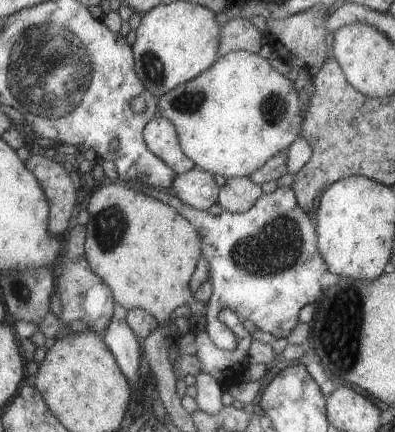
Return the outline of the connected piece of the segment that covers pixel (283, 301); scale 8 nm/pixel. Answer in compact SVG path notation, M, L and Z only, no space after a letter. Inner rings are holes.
M138 181L133 186L135 189L172 206L198 232L200 256L203 255L207 261L208 280L212 286L211 296L206 302L207 309L204 310L205 332L216 346L230 351L236 345L237 340L231 330L218 319L221 309L233 311L241 321L248 319L249 322L253 322L255 328L269 332L276 339L286 337L295 328L298 323L299 310L305 304L319 300L319 296L321 296L319 278L328 268L316 245L314 223L298 207L295 195L289 187L278 185L273 192L262 194L245 212L222 211L219 215L212 216L207 211L193 210L193 207L189 208L189 206L181 204L181 201L171 191L153 190L141 185Z

